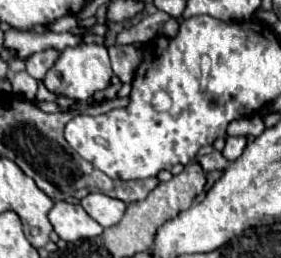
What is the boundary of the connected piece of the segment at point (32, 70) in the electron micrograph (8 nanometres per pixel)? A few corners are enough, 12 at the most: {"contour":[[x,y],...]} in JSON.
{"contour":[[56,49],[40,51],[26,59],[26,71],[44,79],[58,59]]}

